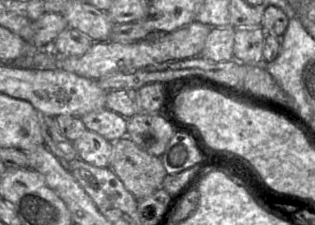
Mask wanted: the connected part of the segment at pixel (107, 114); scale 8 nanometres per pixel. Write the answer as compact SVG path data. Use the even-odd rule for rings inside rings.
M106 107L85 114L81 120L86 129L98 133L110 142L127 135L127 118Z

